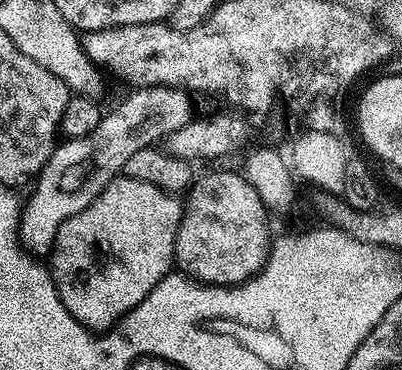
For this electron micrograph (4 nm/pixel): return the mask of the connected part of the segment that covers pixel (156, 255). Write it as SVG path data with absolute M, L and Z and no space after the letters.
M117 177L102 189L100 196L82 213L70 217L58 229L52 242L50 274L62 305L90 331L107 332L120 318L133 311L148 296L150 289L173 270L176 238L184 216L181 200L173 192L163 191L146 181Z

